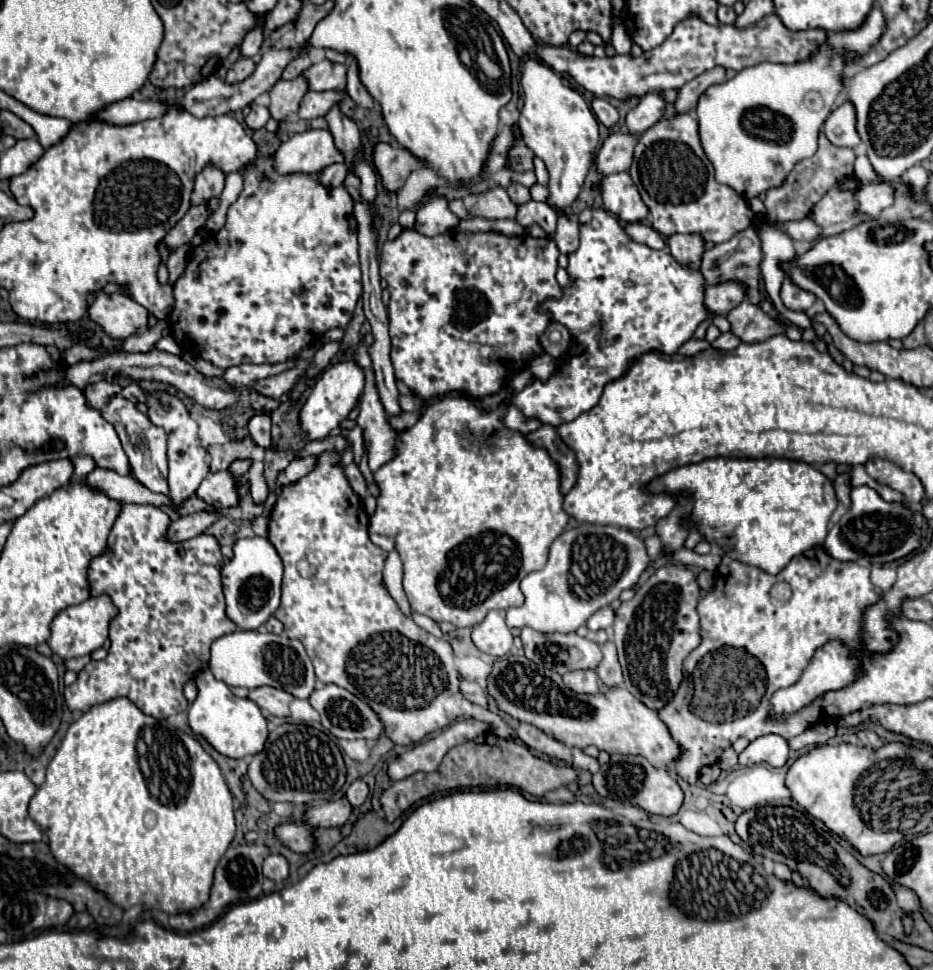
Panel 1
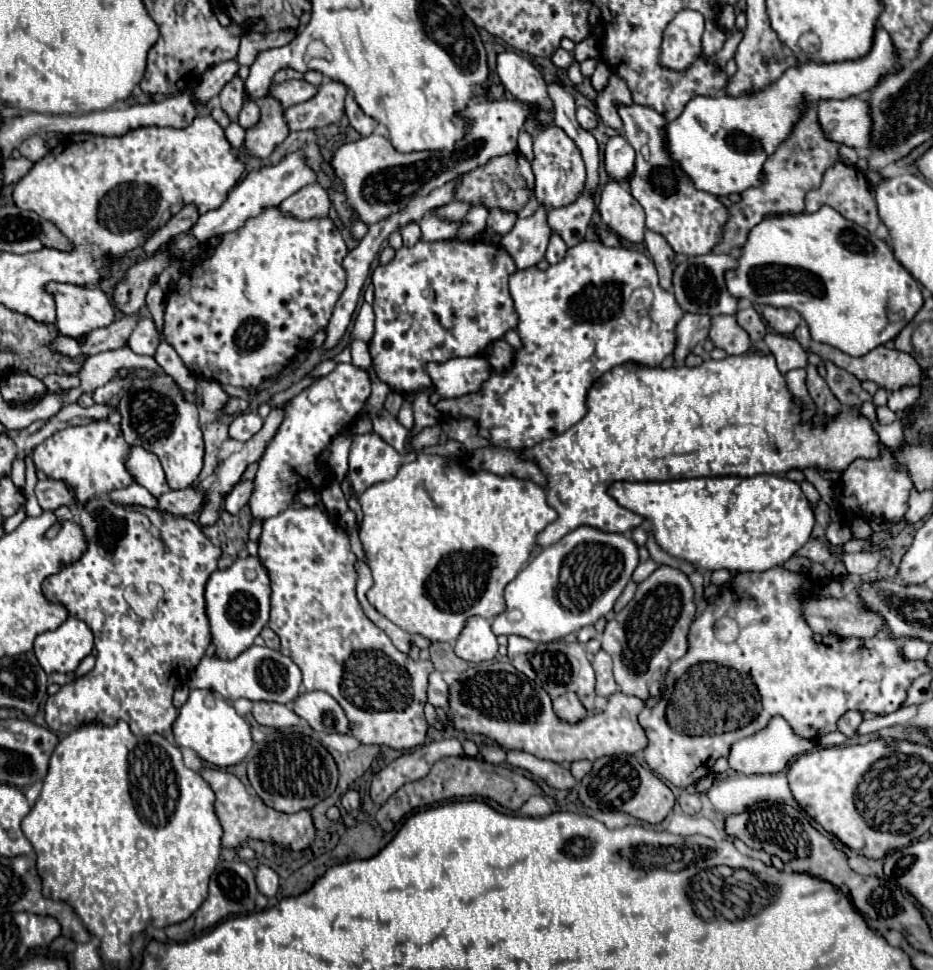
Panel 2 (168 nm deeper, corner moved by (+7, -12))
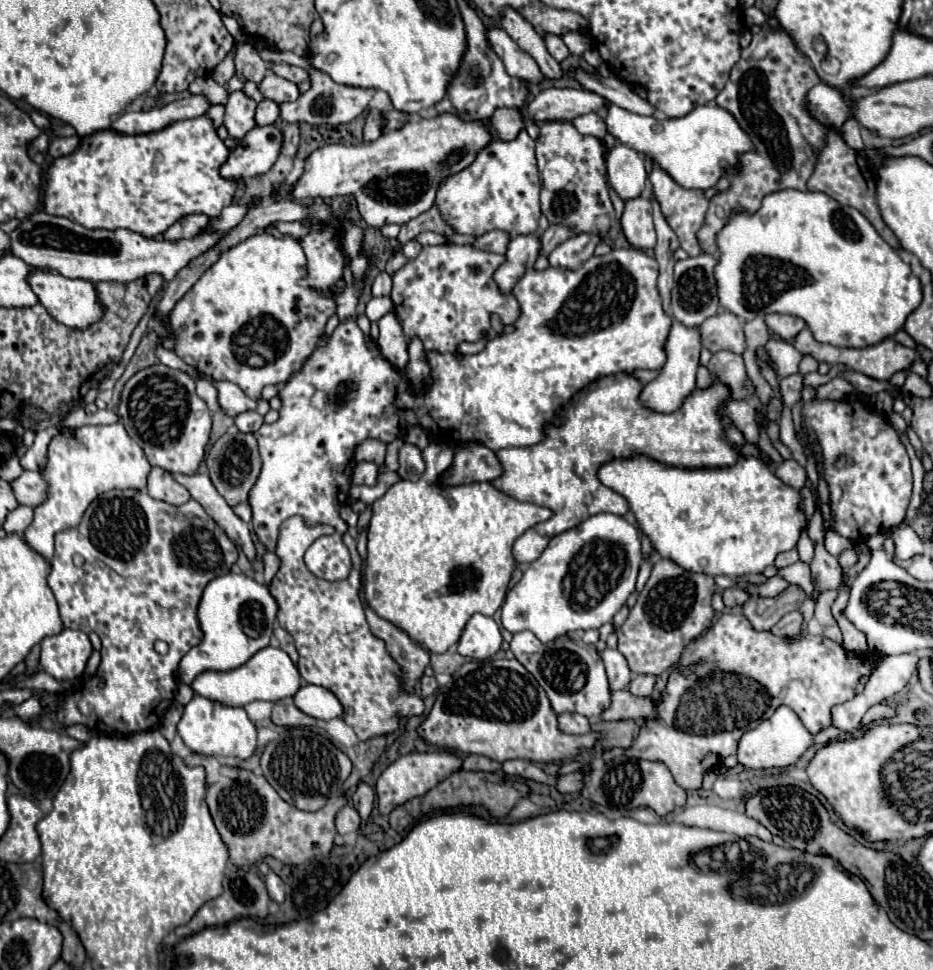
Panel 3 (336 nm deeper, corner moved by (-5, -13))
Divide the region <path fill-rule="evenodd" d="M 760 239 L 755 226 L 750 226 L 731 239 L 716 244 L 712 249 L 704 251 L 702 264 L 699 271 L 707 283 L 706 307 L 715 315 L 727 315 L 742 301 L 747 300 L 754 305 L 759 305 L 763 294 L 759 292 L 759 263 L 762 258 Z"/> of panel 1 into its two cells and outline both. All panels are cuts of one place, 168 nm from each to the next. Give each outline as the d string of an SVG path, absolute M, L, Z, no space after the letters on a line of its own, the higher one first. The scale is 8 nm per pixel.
M750 226L739 233L734 234L731 239L716 244L712 249L704 251L702 256L702 264L699 271L706 280L707 286L726 281L727 279L742 279L749 284L746 290L747 301L754 305L759 305L763 298L763 294L759 292L759 263L762 258L760 239L757 235L755 226Z
M737 278L709 285L706 289L706 307L715 315L726 316L734 307L747 300L748 287L749 284L745 280Z

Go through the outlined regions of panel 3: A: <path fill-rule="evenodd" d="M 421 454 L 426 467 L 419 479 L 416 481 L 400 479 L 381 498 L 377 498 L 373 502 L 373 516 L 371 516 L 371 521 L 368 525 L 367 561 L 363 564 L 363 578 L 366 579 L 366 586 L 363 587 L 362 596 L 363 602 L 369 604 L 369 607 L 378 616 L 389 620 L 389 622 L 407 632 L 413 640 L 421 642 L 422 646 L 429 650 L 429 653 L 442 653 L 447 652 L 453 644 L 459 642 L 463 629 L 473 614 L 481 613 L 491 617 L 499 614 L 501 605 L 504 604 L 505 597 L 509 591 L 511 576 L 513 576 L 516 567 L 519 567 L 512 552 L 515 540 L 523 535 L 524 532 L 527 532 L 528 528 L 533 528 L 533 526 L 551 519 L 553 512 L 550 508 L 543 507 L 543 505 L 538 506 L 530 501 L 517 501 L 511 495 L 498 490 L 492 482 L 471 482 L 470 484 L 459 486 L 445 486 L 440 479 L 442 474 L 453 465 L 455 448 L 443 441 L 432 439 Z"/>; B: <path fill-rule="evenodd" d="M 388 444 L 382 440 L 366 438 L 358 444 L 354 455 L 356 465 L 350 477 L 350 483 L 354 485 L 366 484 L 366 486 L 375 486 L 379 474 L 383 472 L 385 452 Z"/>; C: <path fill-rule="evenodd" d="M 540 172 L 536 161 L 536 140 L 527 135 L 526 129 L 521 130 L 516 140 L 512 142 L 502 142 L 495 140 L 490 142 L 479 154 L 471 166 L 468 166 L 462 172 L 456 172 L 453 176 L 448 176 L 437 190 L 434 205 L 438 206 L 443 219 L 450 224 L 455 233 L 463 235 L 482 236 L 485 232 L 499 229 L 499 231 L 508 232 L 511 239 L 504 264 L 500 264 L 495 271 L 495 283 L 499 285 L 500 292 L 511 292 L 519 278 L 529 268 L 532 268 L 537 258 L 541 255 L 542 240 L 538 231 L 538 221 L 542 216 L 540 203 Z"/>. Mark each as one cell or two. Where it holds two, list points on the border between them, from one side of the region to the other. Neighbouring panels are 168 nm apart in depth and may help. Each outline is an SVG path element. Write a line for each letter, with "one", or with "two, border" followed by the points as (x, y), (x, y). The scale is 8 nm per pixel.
A: one
B: two, border (356, 461), (366, 459), (382, 465)
C: two, border (538, 232), (515, 235), (511, 238)

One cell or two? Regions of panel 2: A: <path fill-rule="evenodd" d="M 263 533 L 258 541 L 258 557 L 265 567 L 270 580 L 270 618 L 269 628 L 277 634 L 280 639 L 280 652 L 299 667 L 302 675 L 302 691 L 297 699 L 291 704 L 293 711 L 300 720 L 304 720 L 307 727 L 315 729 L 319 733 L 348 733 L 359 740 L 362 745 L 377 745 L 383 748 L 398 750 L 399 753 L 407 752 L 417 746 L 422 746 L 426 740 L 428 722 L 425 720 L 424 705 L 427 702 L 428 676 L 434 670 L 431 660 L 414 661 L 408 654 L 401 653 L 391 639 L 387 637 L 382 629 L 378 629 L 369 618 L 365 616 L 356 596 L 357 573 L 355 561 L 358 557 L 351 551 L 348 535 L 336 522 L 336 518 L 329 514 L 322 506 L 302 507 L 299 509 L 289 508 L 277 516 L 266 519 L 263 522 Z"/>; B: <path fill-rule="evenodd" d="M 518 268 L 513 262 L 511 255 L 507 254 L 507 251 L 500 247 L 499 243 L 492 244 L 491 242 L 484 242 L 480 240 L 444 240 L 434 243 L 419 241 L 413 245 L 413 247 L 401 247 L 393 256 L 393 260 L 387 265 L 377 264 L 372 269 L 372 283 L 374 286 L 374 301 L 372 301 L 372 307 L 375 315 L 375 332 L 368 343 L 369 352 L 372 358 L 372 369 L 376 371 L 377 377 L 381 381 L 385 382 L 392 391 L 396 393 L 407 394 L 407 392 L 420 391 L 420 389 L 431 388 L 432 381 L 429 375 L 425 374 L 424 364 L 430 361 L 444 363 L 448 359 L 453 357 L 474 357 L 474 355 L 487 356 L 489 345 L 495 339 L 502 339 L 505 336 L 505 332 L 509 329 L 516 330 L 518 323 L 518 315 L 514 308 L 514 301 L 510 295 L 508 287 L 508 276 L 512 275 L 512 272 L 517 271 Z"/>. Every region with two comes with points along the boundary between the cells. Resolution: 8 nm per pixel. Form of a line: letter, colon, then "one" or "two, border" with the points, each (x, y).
A: two, border (303, 690), (324, 690), (342, 709), (348, 721), (350, 733)
B: one

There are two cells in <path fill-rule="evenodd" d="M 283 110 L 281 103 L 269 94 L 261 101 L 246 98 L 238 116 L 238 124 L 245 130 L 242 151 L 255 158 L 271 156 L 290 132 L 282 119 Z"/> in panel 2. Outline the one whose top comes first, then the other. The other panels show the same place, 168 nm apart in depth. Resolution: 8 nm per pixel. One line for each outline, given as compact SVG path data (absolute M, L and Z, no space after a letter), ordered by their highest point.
M268 94L261 98L259 106L259 122L252 128L244 129L245 141L242 151L255 158L267 158L289 135L290 129L282 119L284 108L277 99Z
M246 98L243 108L239 112L238 124L243 129L252 128L259 122L260 106L259 101Z

